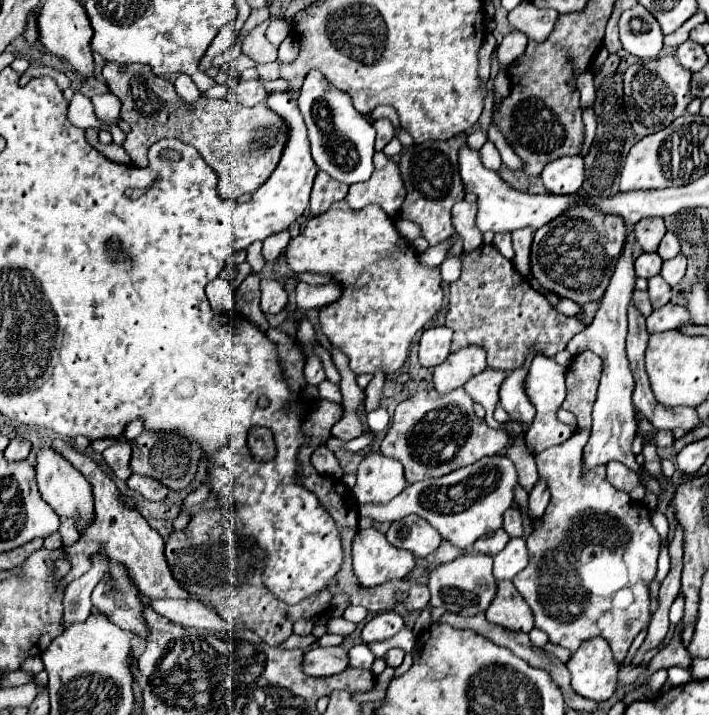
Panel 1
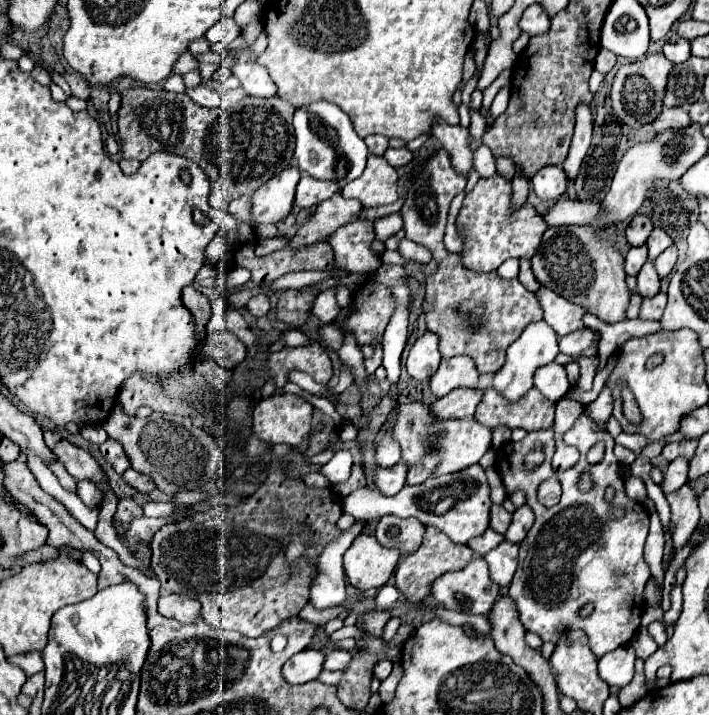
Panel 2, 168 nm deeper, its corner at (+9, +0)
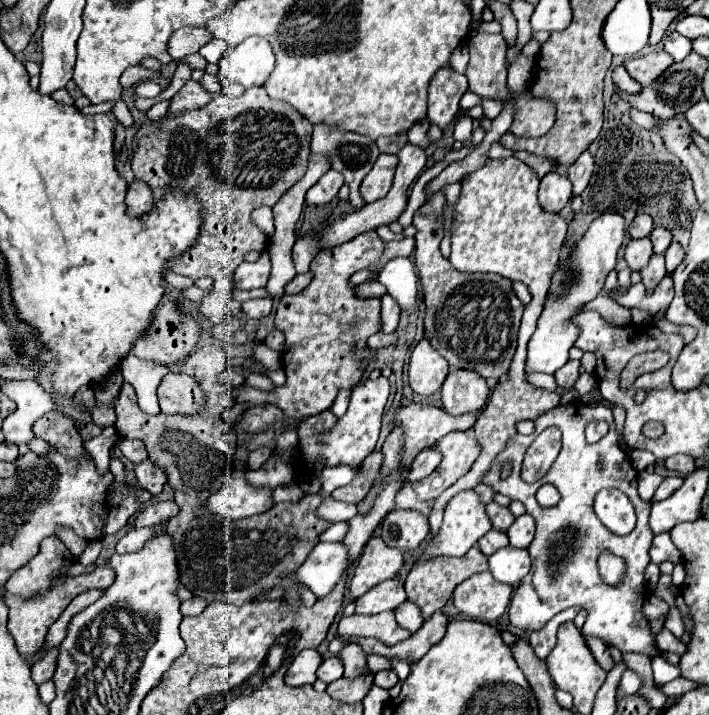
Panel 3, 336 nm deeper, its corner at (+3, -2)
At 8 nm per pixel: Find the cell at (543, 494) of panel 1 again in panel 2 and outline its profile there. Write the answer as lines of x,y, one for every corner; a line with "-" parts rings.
520,506
520,508
514,512
512,524
510,524
510,528
506,530
504,538
506,538
508,542
520,544
520,542
526,538
528,530
532,528
532,522
534,522
534,514
532,514
532,510
530,510
528,506

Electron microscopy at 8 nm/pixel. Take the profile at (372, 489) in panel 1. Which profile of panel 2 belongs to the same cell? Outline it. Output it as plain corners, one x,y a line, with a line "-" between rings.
398,462
392,468
376,470
374,472
374,484
382,494
394,496
406,486
406,474
408,474
408,464
406,462

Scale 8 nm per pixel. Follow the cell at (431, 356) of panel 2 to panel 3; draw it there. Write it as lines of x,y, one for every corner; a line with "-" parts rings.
422,338
410,358
410,386
420,396
430,396
436,390
440,390
444,378
448,374
448,362
444,356
440,356
432,344

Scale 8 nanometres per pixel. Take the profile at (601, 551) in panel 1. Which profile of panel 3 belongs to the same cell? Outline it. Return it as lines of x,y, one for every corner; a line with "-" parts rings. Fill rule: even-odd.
572,402
572,404
562,404
554,408
554,412
546,412
546,416
540,416
534,422
536,430
530,436
516,434
506,448
498,454
498,462
492,464
490,472
486,474
486,482
500,494
508,496
510,500
520,500
526,506
526,512
534,516
536,520
536,536
534,542
528,546
530,558
532,558
532,570
530,574
520,582
512,602
510,602
510,622
522,630
542,630
550,618
554,618
560,610
568,606
580,606
588,610
588,618
584,624
584,636
594,636
600,638
604,644
618,648
622,654
628,652
646,652
650,656
658,654
658,648
652,644
652,632
648,628
648,620
642,612
642,606
648,598
648,584
644,580
644,570
650,564
650,544
652,544
652,530
648,526
648,514
650,514
650,502
644,502
638,496
636,490
636,476
638,472
632,468
632,462
628,454
620,448
616,432
614,432
614,416
612,410
606,408
604,404
582,404
582,402
-
604,420
610,426
610,432
594,442
586,442
586,424
588,422
598,422
-
556,426
562,430
562,450
548,470
544,478
540,478
534,484
526,484
520,478
520,468
522,468
522,456
528,450
528,446
534,442
534,438
550,428
-
504,462
512,464
512,472
508,478
498,478
500,466
-
542,484
554,484
558,492
562,494
558,506
552,508
542,508
536,502
536,490
-
602,488
618,488
622,490
632,502
638,512
638,524
628,536
618,536
612,534
596,516
594,512
594,496
-
602,550
610,550
612,554
620,556
626,560
628,574
624,582
618,588
608,586
596,566
596,558

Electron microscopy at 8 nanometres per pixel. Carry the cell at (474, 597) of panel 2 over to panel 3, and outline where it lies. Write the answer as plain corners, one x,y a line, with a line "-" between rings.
478,572
456,586
452,602
468,618
496,622
512,598
512,586
494,580
490,572

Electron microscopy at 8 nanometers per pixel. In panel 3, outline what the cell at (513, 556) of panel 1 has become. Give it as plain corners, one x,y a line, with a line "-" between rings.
504,546
496,550
490,558
490,572
496,580
516,586
530,572
530,556
528,550

